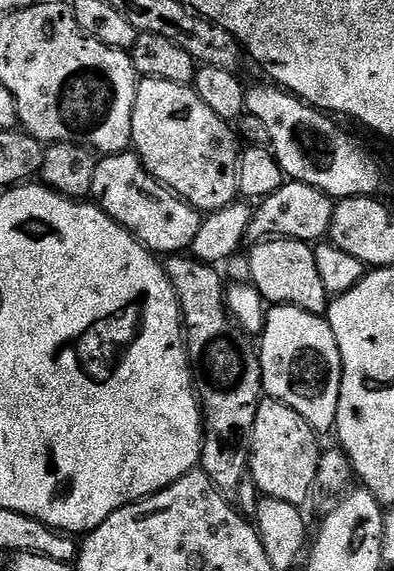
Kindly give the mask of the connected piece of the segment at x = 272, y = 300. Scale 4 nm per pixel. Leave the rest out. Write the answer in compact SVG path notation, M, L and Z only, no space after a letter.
M264 239L250 248L251 283L271 305L300 307L314 315L326 316L329 293L317 273L315 247L296 239Z

